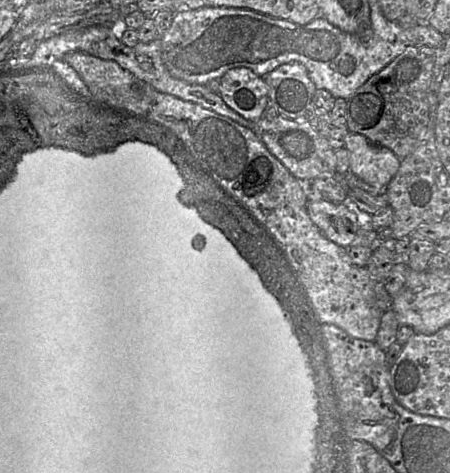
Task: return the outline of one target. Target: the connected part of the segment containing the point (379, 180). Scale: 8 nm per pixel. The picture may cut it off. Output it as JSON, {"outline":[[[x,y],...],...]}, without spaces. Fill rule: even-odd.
{"outline":[[[349,132],[344,148],[349,151],[350,172],[377,188],[384,189],[399,169],[400,160],[392,150],[373,145],[361,134]]]}

